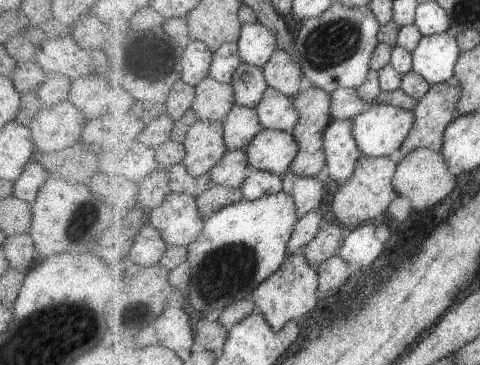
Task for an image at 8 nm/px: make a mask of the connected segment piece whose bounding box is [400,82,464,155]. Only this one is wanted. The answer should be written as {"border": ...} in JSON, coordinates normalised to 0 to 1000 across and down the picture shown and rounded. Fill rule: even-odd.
{"border":[[[927,225],[900,233],[898,247],[885,258],[885,268],[871,277],[869,288],[860,296],[867,310],[867,345],[852,364],[850,381],[844,384],[833,405],[833,416],[840,425],[850,425],[877,405],[898,405],[906,416],[919,416],[927,395],[927,356],[958,318],[956,279],[965,258],[965,241],[956,230],[944,236],[944,230]]]}

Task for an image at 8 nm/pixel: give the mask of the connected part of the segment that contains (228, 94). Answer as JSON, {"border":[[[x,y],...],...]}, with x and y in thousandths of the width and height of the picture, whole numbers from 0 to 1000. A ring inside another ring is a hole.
{"border":[[[440,205],[408,236],[400,301],[415,332],[465,332],[494,285],[483,227],[460,227]]]}

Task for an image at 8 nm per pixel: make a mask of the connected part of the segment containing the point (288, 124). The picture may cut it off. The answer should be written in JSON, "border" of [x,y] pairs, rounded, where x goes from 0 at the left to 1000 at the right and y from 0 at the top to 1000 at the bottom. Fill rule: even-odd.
{"border":[[[565,238],[533,301],[552,353],[608,364],[627,329],[627,307],[619,307],[613,274]]]}

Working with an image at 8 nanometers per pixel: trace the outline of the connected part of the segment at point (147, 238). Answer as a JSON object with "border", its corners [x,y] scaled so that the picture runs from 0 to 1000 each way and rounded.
{"border":[[[310,611],[285,641],[277,685],[265,710],[283,729],[319,732],[344,701],[350,677],[335,636]]]}

